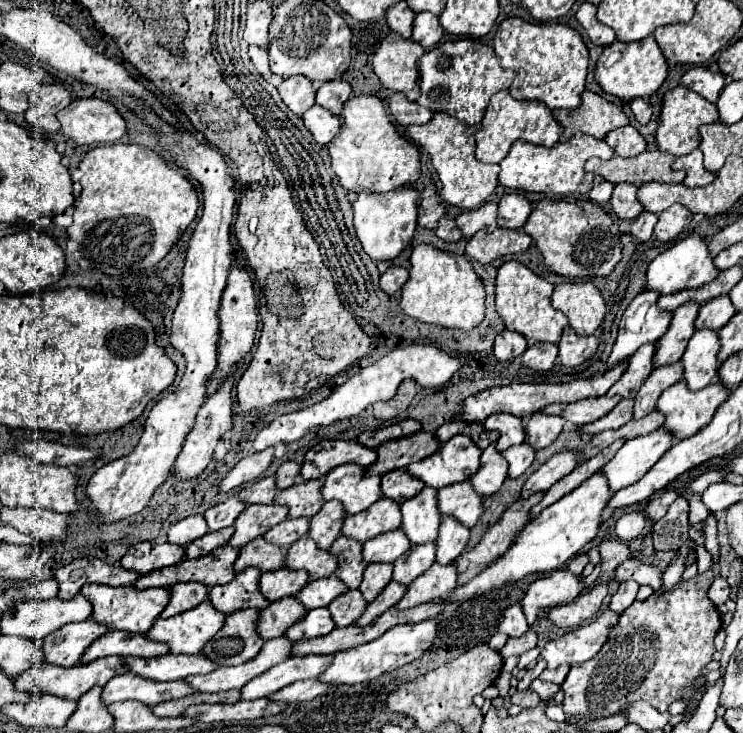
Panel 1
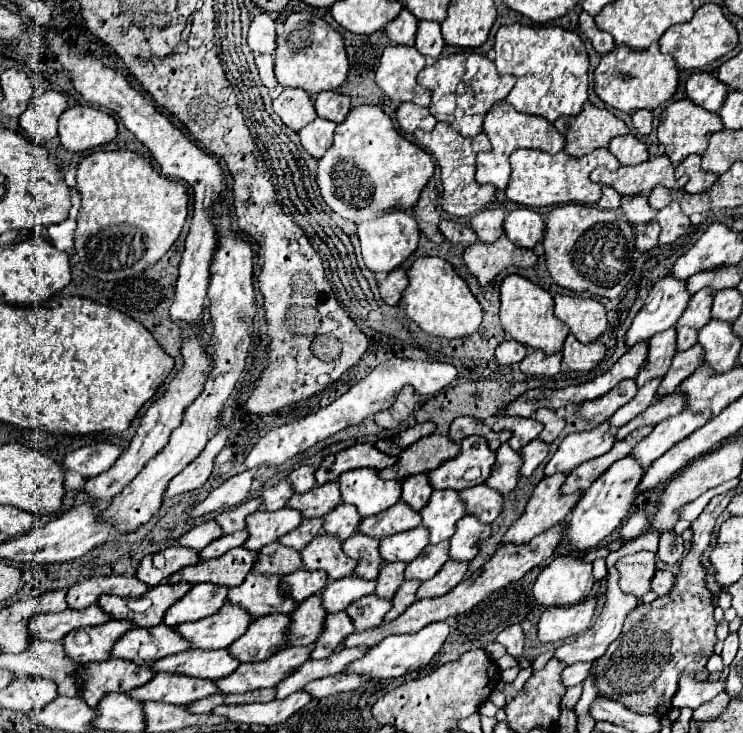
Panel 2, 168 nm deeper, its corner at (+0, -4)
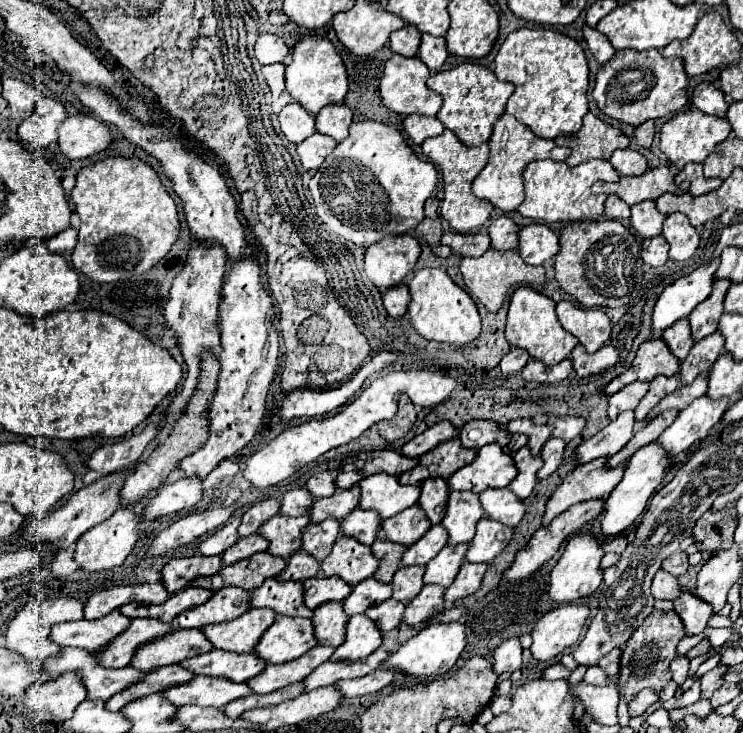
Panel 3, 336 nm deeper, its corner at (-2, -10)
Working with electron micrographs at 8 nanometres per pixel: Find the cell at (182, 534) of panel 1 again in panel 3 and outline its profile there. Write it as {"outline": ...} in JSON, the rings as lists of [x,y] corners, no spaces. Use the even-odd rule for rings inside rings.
{"outline":[[[234,517],[234,519],[228,521],[222,529],[218,529],[214,535],[206,537],[206,539],[200,543],[198,551],[200,551],[202,555],[222,555],[228,547],[232,547],[232,545],[240,539],[238,527],[240,527],[240,517]]]}

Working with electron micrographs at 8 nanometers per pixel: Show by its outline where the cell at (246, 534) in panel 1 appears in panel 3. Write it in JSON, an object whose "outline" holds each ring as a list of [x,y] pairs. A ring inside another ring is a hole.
{"outline":[[[276,515],[268,519],[258,533],[270,541],[268,553],[276,557],[290,557],[292,553],[300,551],[302,547],[302,529],[310,523],[308,515],[302,517],[284,517]]]}

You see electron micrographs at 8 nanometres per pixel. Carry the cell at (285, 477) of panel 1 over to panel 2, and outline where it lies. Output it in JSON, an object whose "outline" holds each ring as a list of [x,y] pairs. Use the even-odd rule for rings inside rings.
{"outline":[[[302,465],[298,469],[294,469],[288,475],[290,485],[294,485],[294,493],[306,493],[314,487],[316,479],[314,479],[314,467],[312,465]]]}

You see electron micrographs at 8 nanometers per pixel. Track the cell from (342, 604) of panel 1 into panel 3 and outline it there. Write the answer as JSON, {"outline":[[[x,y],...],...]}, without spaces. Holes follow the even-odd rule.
{"outline":[[[388,599],[382,605],[370,607],[366,611],[366,615],[380,627],[380,631],[392,631],[394,627],[398,627],[402,623],[402,615],[404,615],[404,603],[398,603],[396,599]]]}

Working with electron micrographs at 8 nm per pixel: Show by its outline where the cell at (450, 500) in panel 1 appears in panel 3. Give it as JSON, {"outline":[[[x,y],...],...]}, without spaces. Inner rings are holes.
{"outline":[[[492,489],[480,493],[480,501],[486,517],[496,519],[508,527],[516,527],[524,517],[524,503],[510,489]]]}

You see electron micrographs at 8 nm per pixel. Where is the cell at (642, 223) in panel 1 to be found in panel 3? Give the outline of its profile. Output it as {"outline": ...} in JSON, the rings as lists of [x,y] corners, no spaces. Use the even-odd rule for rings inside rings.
{"outline":[[[658,235],[648,241],[648,247],[642,251],[642,259],[650,267],[660,267],[668,261],[668,243],[666,243],[664,235]]]}

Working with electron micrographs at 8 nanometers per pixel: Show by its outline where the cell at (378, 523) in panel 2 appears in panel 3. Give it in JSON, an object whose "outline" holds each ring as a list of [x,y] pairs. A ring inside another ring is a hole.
{"outline":[[[412,505],[408,509],[404,509],[402,513],[384,519],[382,521],[382,535],[388,541],[394,543],[416,543],[428,529],[432,527],[432,523],[426,519],[424,509],[418,505]]]}

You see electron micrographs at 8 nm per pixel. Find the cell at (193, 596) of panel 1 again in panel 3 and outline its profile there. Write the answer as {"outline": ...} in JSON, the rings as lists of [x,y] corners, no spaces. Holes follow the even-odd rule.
{"outline":[[[226,587],[216,591],[208,603],[180,613],[176,617],[176,623],[182,629],[202,629],[212,623],[232,621],[242,613],[246,613],[248,609],[250,609],[250,593],[240,587]],[[236,599],[242,599],[238,607],[234,605]]]}

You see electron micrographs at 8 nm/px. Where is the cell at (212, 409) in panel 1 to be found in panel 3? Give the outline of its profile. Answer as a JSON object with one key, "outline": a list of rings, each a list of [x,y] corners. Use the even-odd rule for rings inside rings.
{"outline":[[[178,479],[174,483],[166,483],[160,487],[152,499],[148,499],[144,507],[144,519],[160,519],[172,513],[182,511],[184,507],[192,507],[202,499],[202,481],[200,479]]]}

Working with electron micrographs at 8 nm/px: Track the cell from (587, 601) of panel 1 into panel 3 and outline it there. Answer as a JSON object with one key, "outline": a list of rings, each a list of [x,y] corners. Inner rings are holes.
{"outline":[[[560,605],[542,615],[532,629],[532,657],[536,661],[550,661],[568,651],[578,641],[588,613],[586,605]]]}

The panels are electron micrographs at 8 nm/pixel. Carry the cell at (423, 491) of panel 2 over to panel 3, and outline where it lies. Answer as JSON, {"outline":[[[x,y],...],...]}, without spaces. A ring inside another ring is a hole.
{"outline":[[[426,479],[422,483],[422,495],[420,495],[418,505],[426,511],[432,523],[440,523],[440,519],[444,517],[448,493],[450,491],[446,485],[446,479]]]}

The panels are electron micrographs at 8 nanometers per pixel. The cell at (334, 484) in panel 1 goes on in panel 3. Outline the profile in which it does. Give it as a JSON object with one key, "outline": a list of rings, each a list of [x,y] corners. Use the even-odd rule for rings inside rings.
{"outline":[[[384,473],[370,475],[358,485],[362,489],[360,507],[378,511],[382,519],[388,519],[412,507],[414,503],[418,503],[420,497],[420,485],[400,485],[398,477]]]}

